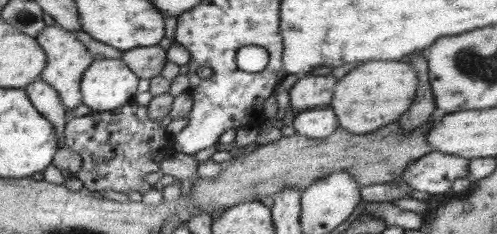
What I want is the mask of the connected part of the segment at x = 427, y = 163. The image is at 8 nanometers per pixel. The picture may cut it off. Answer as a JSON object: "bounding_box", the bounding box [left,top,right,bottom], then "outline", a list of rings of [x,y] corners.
{"bounding_box":[399,149,476,195],"outline":[[[434,149],[432,153],[423,155],[408,165],[399,179],[406,181],[416,191],[432,195],[448,193],[456,179],[469,177],[473,183],[476,182],[469,174],[468,162],[469,159],[446,155]]]}

